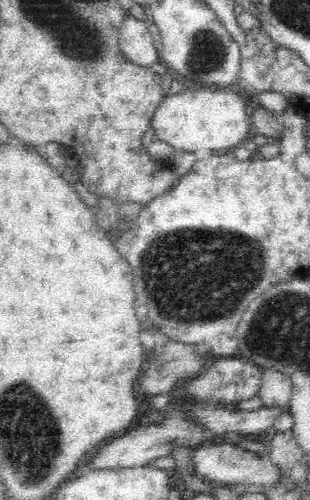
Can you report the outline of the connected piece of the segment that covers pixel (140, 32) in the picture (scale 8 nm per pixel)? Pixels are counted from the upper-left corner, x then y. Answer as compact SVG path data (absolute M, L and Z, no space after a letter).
M127 16L120 29L120 46L123 55L131 63L149 66L159 61L160 56L153 45L151 33L145 20Z

